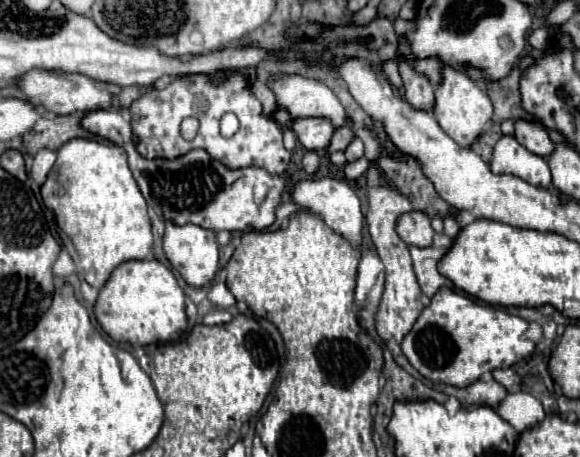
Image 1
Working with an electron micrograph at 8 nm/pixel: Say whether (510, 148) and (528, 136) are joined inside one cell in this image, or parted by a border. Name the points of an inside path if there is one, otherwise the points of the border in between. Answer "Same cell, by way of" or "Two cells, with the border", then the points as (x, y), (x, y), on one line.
Two cells, with the border (514, 135), (517, 142), (525, 146), (527, 150), (547, 159)

